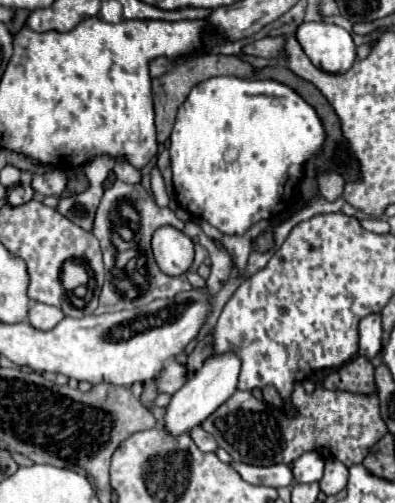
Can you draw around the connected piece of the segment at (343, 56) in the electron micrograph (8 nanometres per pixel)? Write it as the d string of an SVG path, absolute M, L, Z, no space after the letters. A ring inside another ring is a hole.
M323 21L301 23L295 39L309 61L327 73L347 71L355 63L355 43L339 25Z

